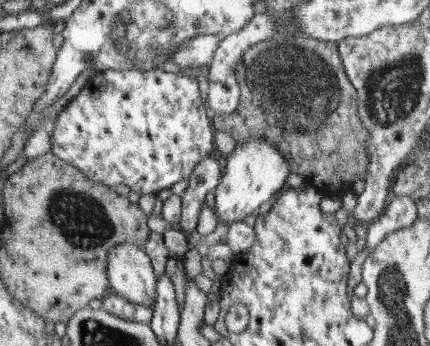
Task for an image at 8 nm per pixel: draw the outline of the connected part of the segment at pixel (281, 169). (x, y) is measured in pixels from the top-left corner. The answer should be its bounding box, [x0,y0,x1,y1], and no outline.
[215,138,292,227]

